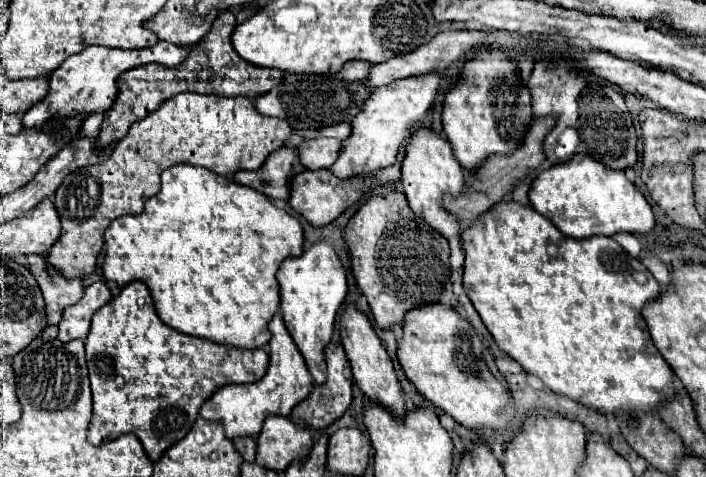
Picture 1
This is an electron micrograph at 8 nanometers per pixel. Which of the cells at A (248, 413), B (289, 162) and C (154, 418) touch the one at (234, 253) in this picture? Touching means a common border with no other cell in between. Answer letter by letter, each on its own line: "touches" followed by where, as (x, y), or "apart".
A: touches (269, 328)
B: touches (251, 187)
C: touches (181, 331)

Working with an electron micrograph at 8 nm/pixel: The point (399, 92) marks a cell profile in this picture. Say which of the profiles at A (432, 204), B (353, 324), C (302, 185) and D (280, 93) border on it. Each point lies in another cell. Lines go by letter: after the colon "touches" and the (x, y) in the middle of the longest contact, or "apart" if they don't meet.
A: touches (412, 135)
B: apart
C: touches (346, 177)
D: touches (362, 103)

